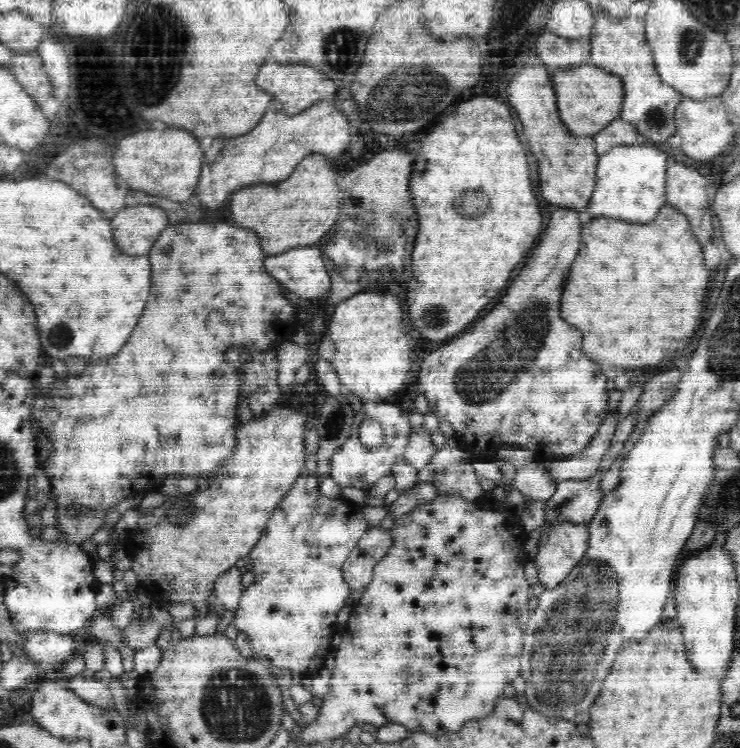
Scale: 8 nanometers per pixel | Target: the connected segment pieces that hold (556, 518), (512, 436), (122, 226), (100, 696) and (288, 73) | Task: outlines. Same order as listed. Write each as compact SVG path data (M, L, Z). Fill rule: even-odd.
M594 475L557 483L554 496L546 500L547 516L544 524L525 539L525 552L531 560L536 556L539 538L545 528L564 521L589 524L604 496L600 481L601 477Z
M556 208L538 248L532 252L524 270L512 282L500 304L468 332L434 350L422 362L420 384L428 401L428 410L440 421L450 422L469 463L492 461L500 448L532 450L539 459L572 456L598 434L608 414L607 380L604 374L600 374L598 364L578 352L582 348L582 332L560 318L564 284L582 242L580 215L572 209Z
M138 204L120 209L110 219L114 242L122 252L138 258L148 255L166 228L169 218L163 208Z
M77 674L70 677L66 684L68 688L90 704L98 705L102 709L115 709L114 699L104 681Z
M266 62L262 64L256 84L264 88L268 94L274 94L274 98L282 103L282 110L288 116L296 116L303 109L310 108L316 101L324 101L328 94L336 94L334 80L326 78L326 75L313 66L304 64L278 64L278 62Z

